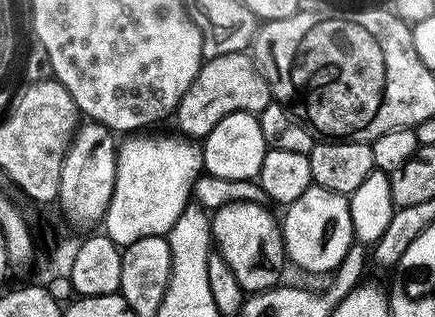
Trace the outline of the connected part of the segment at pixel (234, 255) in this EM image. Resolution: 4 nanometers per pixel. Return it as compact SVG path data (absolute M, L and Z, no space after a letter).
M229 203L212 215L212 243L221 252L224 261L232 273L236 273L236 281L240 281L243 292L257 293L269 291L279 286L282 266L287 266L286 247L282 244L282 229L279 220L269 211L269 206L260 203Z

